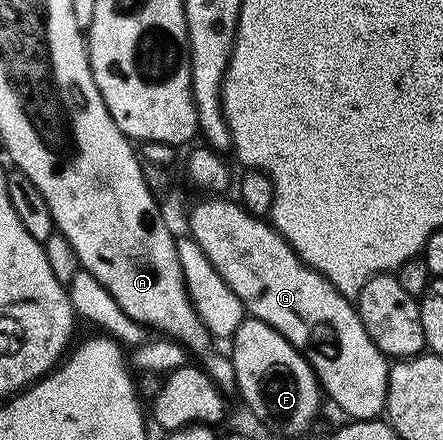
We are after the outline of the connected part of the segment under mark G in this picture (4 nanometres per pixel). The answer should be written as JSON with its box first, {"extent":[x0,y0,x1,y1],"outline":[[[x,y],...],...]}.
{"extent":[189,198,390,420],"outline":[[[209,198],[193,210],[189,230],[202,250],[204,261],[210,262],[215,272],[239,296],[246,315],[263,320],[279,332],[297,350],[304,353],[310,368],[317,374],[324,397],[329,398],[349,420],[377,420],[382,417],[389,387],[390,359],[367,336],[357,307],[317,270],[312,270],[289,246],[289,242],[268,221],[253,217],[244,206],[225,198]]]}

